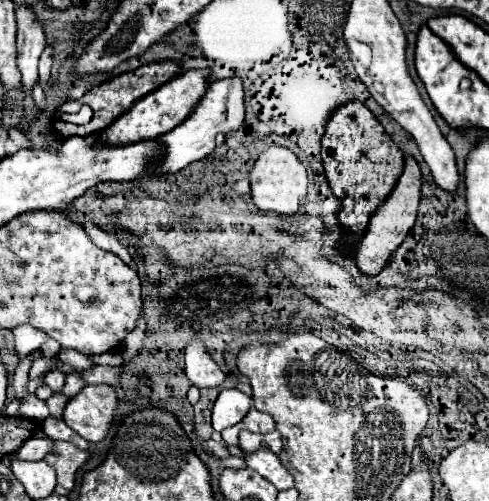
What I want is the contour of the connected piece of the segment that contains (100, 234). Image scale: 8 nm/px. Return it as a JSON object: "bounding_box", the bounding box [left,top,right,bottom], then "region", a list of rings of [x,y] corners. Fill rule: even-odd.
{"bounding_box":[84,221,136,271],"region":[[[86,221],[86,223],[84,223],[84,229],[86,229],[86,233],[90,235],[90,239],[92,239],[100,249],[110,251],[110,253],[116,253],[128,267],[132,267],[132,269],[136,271],[136,263],[132,261],[128,249],[126,249],[114,235],[106,233],[104,229],[100,229],[100,227],[98,227],[96,223],[92,223],[92,221]]]}

